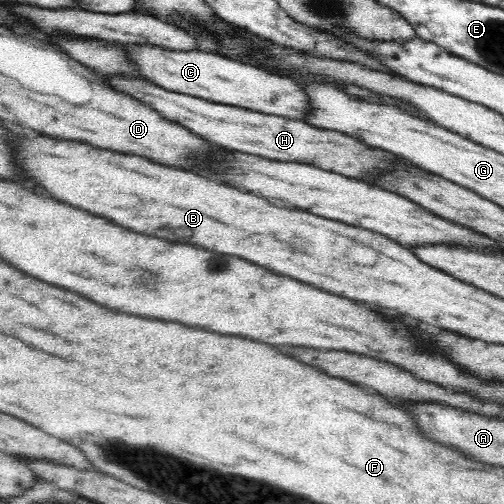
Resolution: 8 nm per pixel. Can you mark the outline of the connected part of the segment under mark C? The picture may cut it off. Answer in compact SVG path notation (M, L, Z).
M128 46L128 54L132 56L132 60L136 60L136 64L140 64L140 72L152 84L168 92L180 92L214 104L309 122L307 118L312 109L308 93L287 76L268 74L249 64L224 59L213 52L166 52L157 46Z

